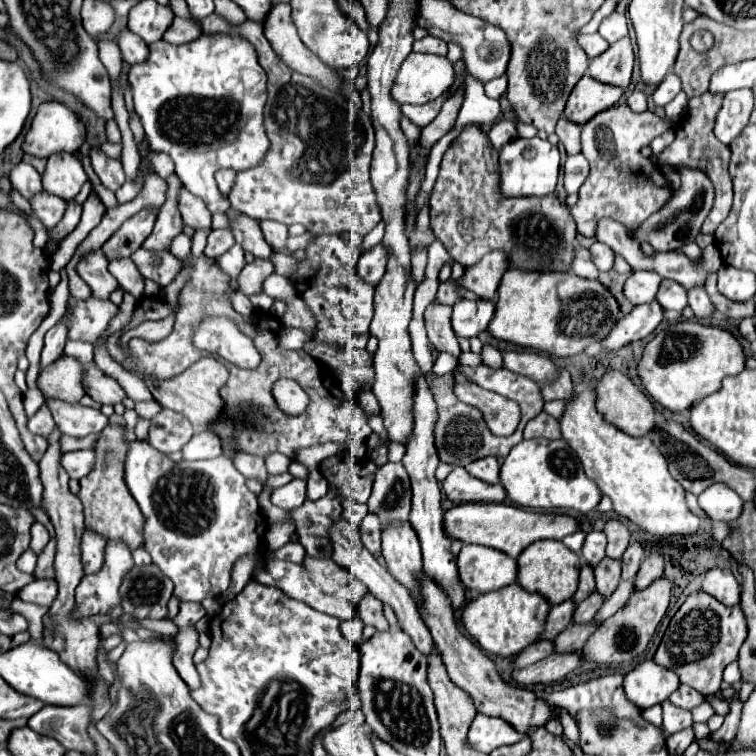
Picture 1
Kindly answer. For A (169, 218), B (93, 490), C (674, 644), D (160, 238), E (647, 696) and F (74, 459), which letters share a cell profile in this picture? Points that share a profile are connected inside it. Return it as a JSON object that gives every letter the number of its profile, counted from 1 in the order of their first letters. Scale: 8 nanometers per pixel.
{"A":1,"B":2,"C":3,"D":1,"E":4,"F":5}

